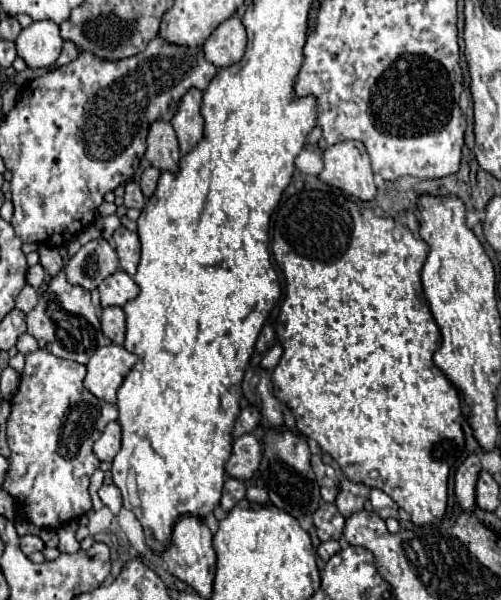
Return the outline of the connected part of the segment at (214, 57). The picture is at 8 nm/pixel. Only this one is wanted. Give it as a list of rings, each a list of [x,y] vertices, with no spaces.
[[[238,16],[224,20],[204,42],[204,56],[216,68],[226,68],[238,62],[246,50],[246,30]]]

